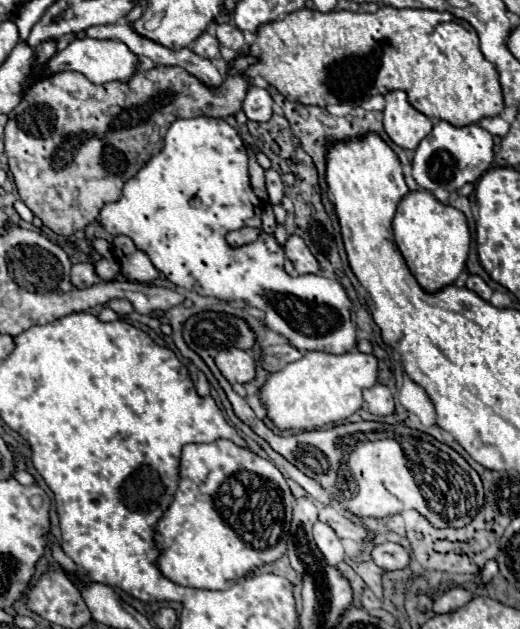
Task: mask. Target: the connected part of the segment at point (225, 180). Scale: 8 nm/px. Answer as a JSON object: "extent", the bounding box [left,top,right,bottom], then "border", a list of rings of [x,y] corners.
{"extent":[100,116,356,354],"border":[[[200,116],[200,118],[184,118],[184,120],[176,120],[166,136],[164,136],[164,148],[160,150],[160,154],[156,154],[132,180],[128,180],[124,184],[124,192],[122,192],[122,198],[118,202],[112,202],[112,204],[106,204],[102,210],[100,210],[100,224],[104,226],[106,232],[110,232],[112,236],[118,236],[118,234],[124,234],[128,238],[134,240],[136,248],[140,248],[142,252],[148,254],[148,258],[152,260],[152,264],[172,282],[176,284],[178,288],[184,288],[184,290],[194,290],[198,292],[200,296],[212,296],[212,298],[218,298],[218,300],[224,300],[224,302],[234,302],[234,300],[240,300],[252,308],[258,308],[264,312],[264,324],[268,330],[274,330],[278,332],[280,336],[284,336],[290,346],[294,346],[296,350],[320,350],[320,352],[326,352],[326,354],[344,354],[344,352],[350,352],[356,348],[356,324],[352,320],[352,302],[350,298],[346,296],[344,288],[336,282],[336,280],[330,280],[326,276],[318,276],[318,274],[304,274],[304,276],[288,276],[284,272],[284,252],[282,252],[282,246],[278,244],[276,236],[274,234],[266,234],[266,232],[260,232],[258,234],[258,240],[252,242],[252,244],[246,244],[242,248],[230,248],[224,240],[224,236],[230,232],[230,230],[238,230],[242,226],[252,226],[252,228],[262,228],[262,202],[260,198],[252,192],[250,188],[250,176],[248,176],[248,154],[246,154],[246,148],[242,144],[242,138],[238,136],[238,132],[226,122],[226,120],[220,120],[220,118],[206,118],[206,116]]]}

